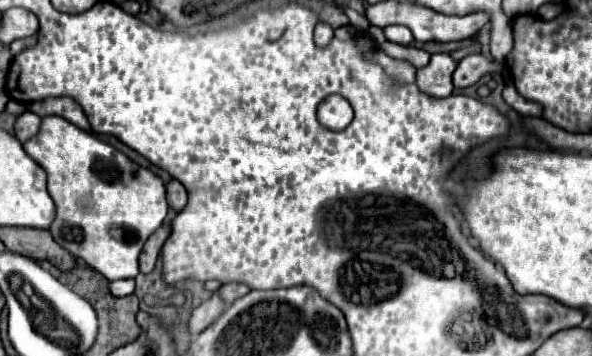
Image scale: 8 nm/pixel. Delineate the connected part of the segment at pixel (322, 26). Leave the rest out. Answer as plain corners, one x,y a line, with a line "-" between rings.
319,22
315,28
315,42
317,46
327,46
327,42
331,42
333,38
333,28
325,22

